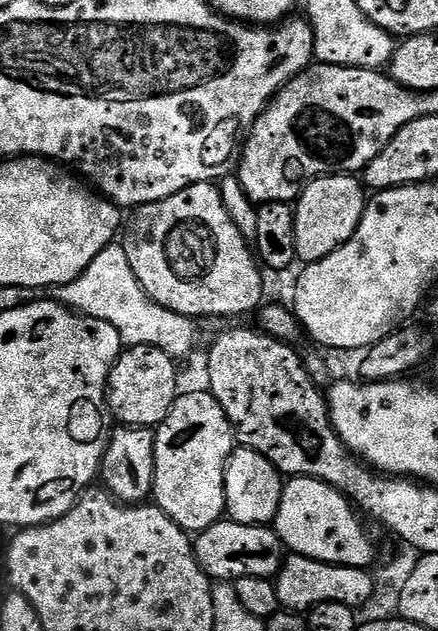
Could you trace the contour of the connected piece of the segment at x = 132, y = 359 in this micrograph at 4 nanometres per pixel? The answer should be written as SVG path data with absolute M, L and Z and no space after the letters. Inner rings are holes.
M127 347L113 365L107 382L106 406L110 414L123 427L158 428L165 421L180 390L175 376L176 360L156 347ZM112 411L112 412L111 412Z

